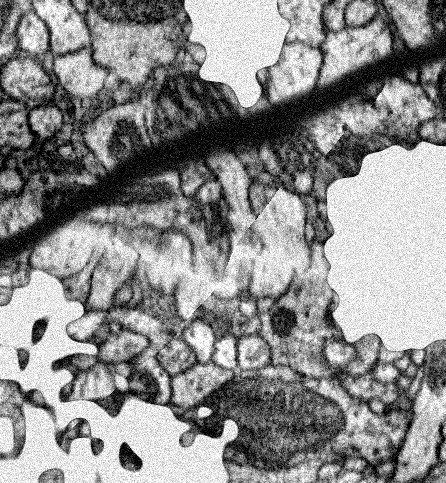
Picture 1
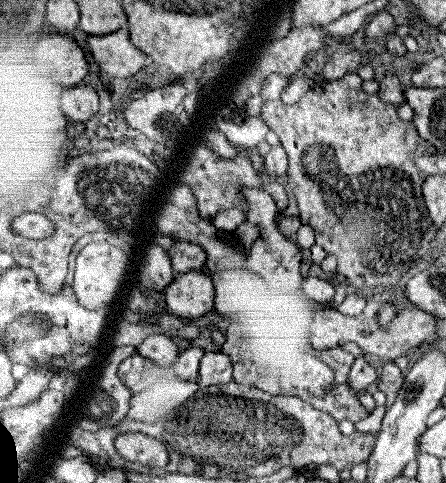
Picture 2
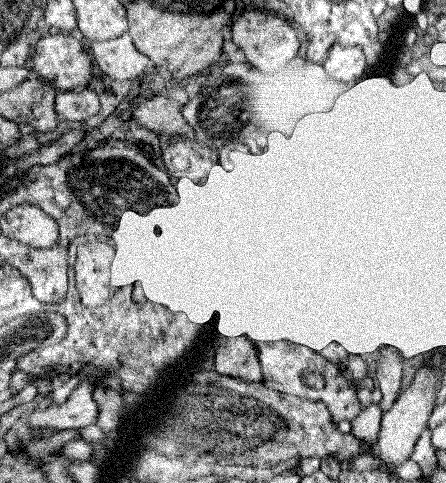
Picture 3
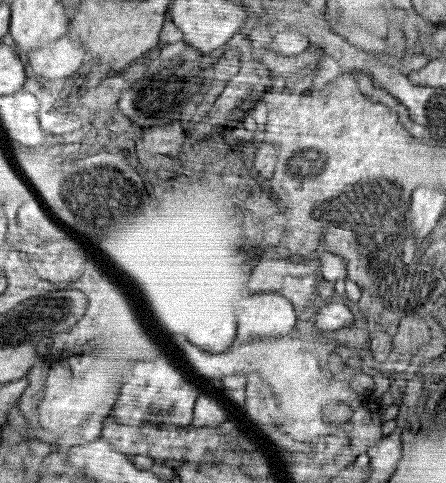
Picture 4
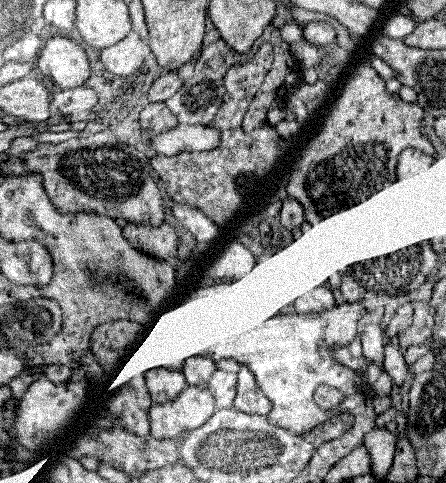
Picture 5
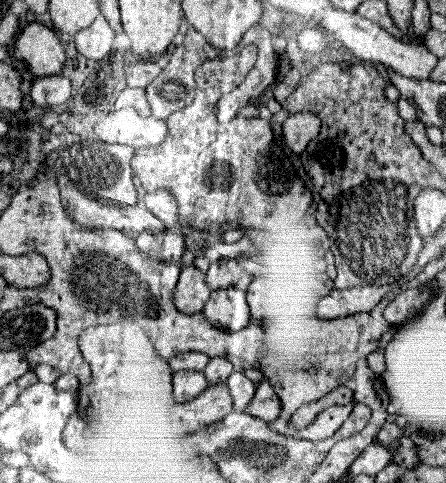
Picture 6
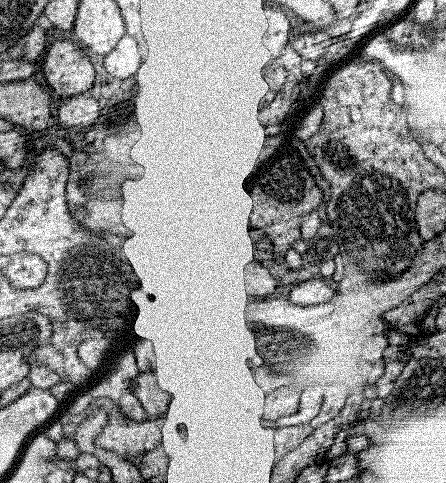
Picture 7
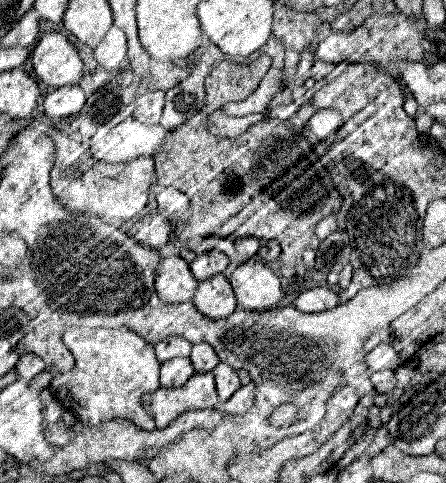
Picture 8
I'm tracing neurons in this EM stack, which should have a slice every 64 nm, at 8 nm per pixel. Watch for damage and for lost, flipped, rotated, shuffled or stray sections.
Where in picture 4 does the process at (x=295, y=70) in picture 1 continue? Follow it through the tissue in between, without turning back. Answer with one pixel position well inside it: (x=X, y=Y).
(x=289, y=43)

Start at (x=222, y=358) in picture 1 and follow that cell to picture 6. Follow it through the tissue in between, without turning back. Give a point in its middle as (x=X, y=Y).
(x=219, y=369)

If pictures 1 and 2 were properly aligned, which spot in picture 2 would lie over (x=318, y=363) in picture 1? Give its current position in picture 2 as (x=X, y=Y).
(x=285, y=380)

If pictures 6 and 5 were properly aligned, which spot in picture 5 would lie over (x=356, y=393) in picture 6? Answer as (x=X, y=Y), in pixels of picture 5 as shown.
(x=338, y=392)

